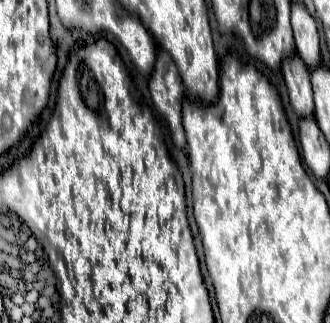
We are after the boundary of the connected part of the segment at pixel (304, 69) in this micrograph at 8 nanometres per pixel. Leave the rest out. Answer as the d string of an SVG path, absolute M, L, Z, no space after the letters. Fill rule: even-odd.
M294 54L292 58L284 58L282 74L288 86L288 96L294 112L302 118L312 116L312 86L308 66L298 54Z

